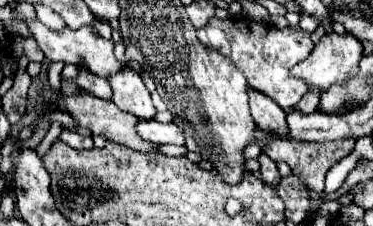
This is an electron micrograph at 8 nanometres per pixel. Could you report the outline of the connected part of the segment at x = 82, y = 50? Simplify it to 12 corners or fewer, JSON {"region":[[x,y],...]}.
{"region":[[26,21],[50,61],[100,77],[126,67],[94,27],[52,31]]}

